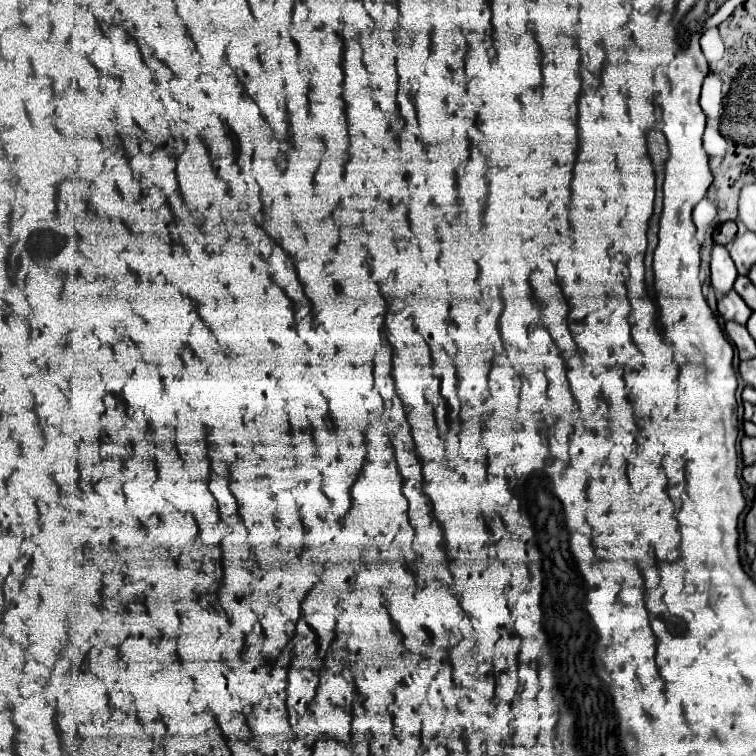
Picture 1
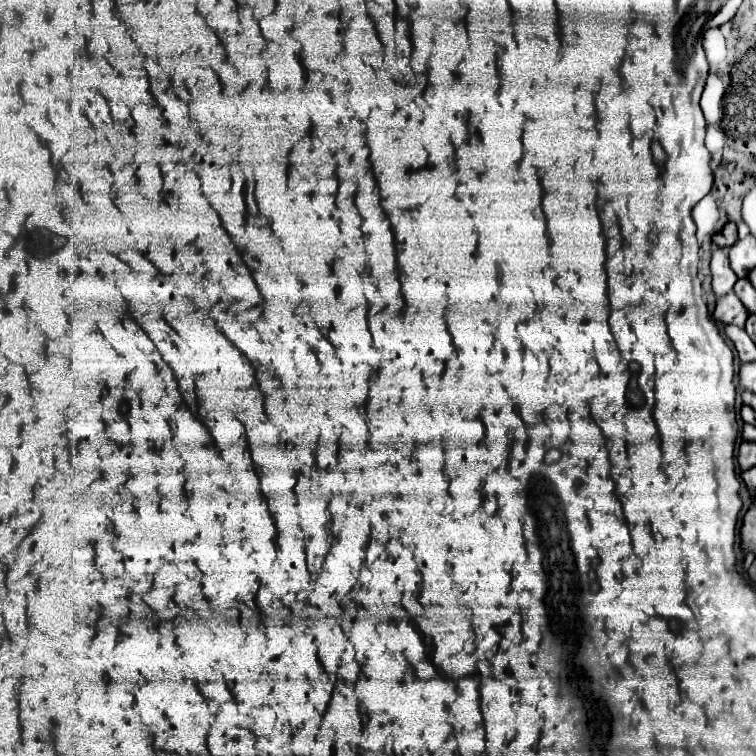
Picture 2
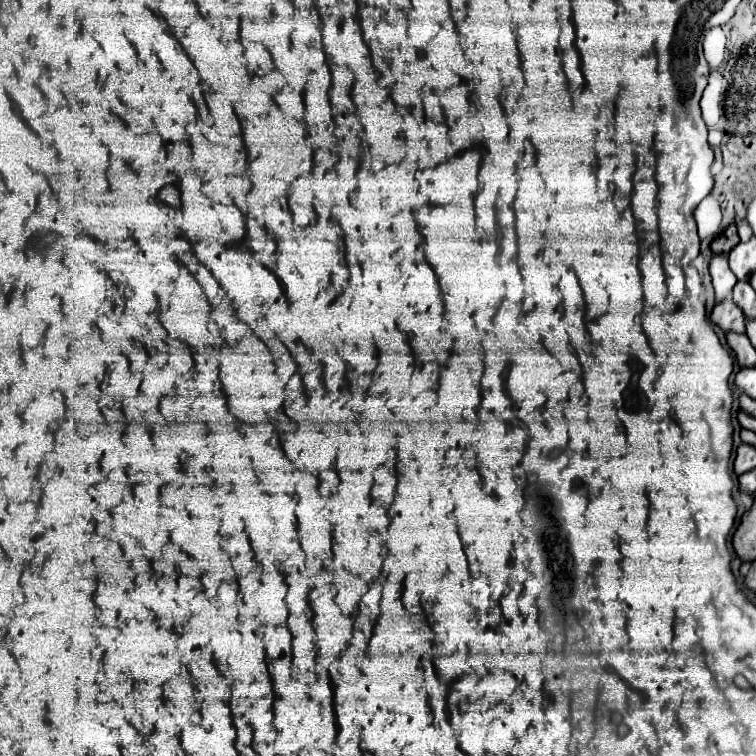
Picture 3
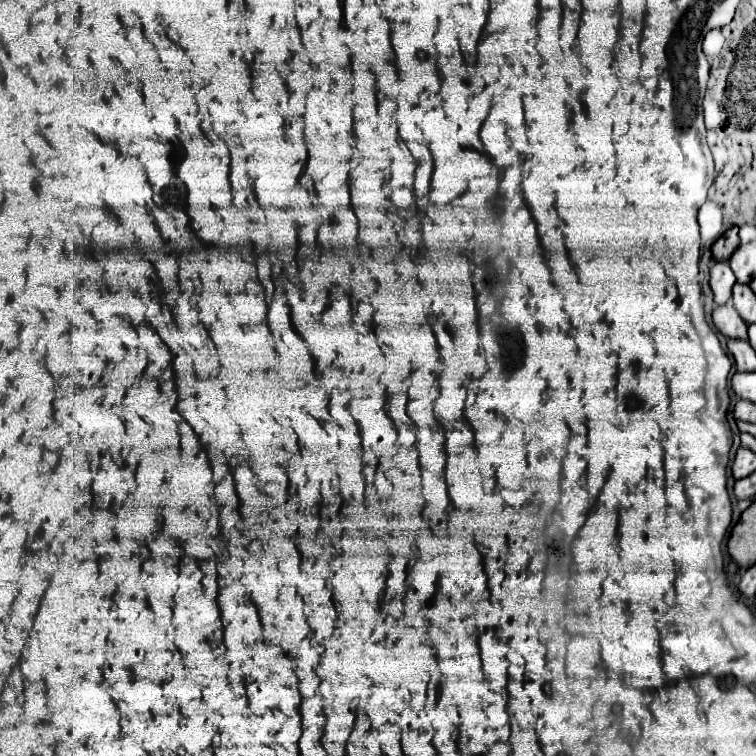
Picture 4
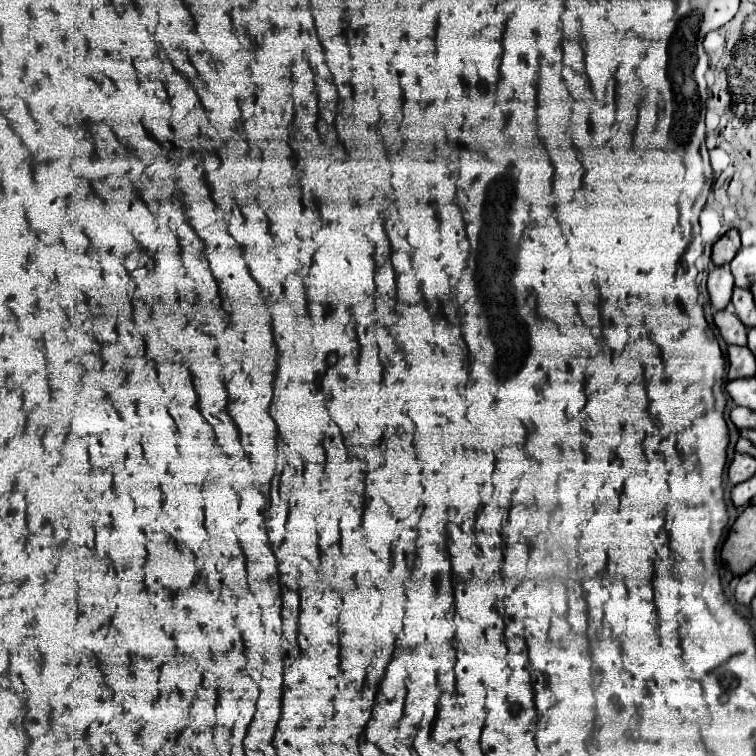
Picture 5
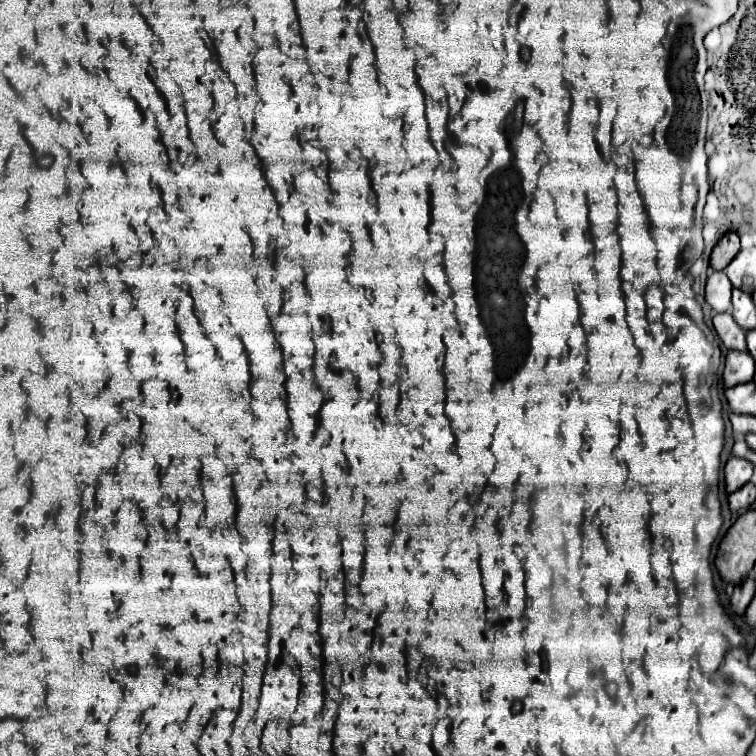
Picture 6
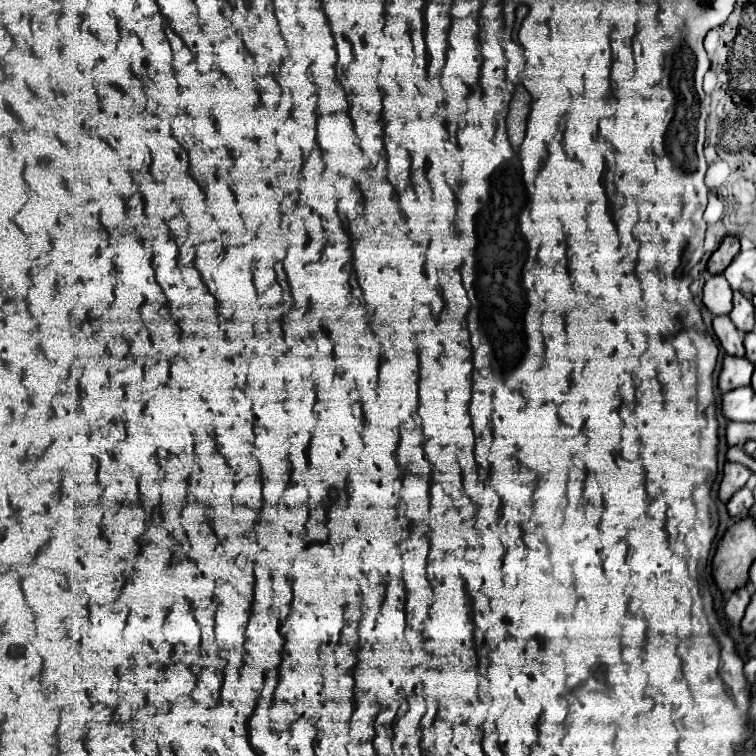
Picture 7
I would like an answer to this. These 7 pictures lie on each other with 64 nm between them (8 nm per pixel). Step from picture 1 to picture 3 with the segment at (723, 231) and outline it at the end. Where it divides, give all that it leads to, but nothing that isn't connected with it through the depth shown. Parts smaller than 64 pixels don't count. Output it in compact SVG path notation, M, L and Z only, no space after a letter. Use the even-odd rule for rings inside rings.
M730 224L730 226L712 242L712 252L714 252L714 254L726 254L726 252L730 252L738 242L740 242L740 238L738 238L736 226Z

